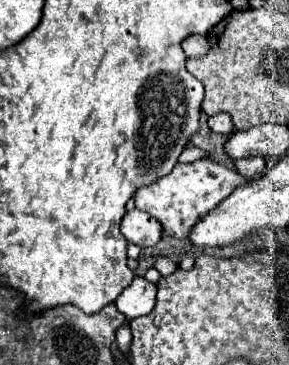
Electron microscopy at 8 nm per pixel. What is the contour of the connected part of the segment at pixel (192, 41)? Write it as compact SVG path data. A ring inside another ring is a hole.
M189 36L183 40L183 52L189 58L201 58L209 52L209 42L207 36Z

